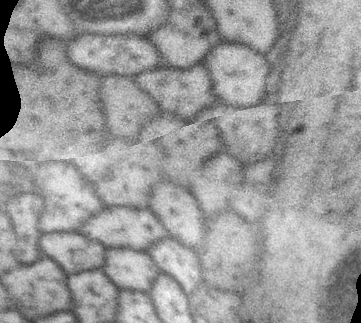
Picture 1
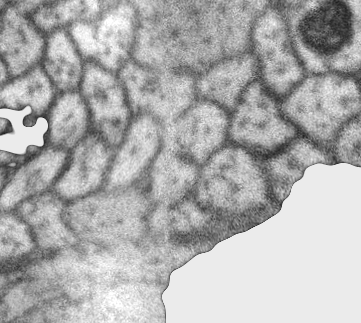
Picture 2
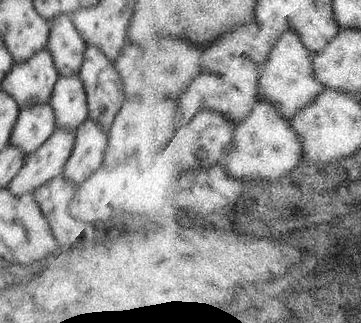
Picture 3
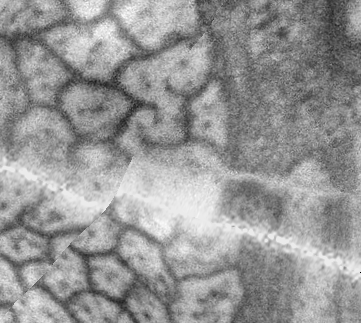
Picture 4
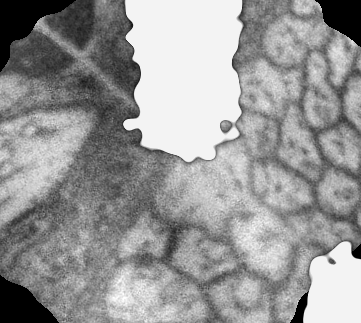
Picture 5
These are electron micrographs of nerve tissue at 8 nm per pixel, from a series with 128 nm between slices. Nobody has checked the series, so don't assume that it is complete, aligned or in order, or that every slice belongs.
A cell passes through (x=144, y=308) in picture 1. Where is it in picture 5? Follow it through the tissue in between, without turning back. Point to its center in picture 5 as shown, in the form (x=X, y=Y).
(x=340, y=146)

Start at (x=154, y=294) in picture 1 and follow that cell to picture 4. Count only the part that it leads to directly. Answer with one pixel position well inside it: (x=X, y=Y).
(x=147, y=258)

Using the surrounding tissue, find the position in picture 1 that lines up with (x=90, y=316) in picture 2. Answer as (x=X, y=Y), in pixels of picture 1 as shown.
(x=317, y=304)

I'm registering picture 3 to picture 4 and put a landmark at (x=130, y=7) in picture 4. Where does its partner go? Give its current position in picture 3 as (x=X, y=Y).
(x=345, y=85)

